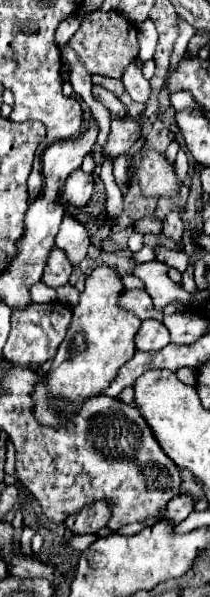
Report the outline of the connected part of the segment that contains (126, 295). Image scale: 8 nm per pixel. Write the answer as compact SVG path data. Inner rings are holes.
M125 289L119 295L119 307L143 319L163 319L163 313L153 307L153 299L145 289Z

